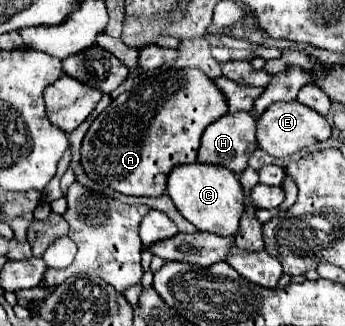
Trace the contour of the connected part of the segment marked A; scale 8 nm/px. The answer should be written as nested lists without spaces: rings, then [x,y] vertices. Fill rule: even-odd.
[[[164,70],[158,76],[142,80],[130,92],[120,94],[90,124],[80,148],[80,164],[90,180],[102,182],[124,196],[160,196],[166,190],[168,172],[176,164],[196,160],[202,132],[226,112],[226,102],[218,94],[214,80],[206,78],[200,70]]]

